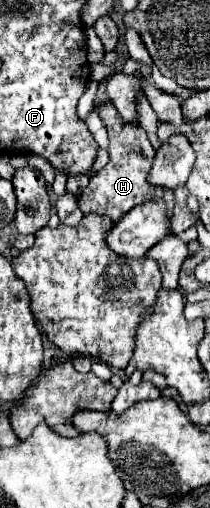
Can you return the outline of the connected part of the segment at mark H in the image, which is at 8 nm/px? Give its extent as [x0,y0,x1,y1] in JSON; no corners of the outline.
[78,103,162,221]

